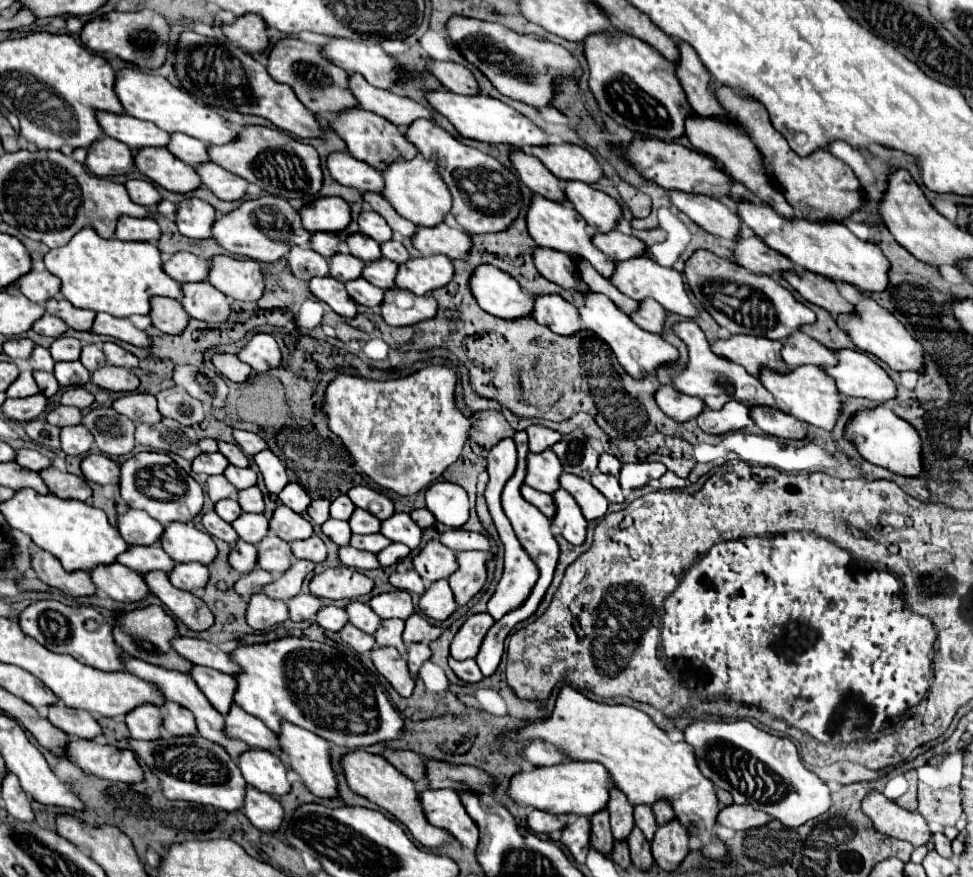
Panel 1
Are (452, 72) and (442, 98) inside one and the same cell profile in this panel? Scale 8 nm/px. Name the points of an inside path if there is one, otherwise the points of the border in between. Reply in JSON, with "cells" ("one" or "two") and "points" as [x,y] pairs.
{"cells":"two","points":[[442,87],[446,87],[447,89],[449,89],[449,91],[452,91],[454,94],[459,95],[473,96],[478,92]]}

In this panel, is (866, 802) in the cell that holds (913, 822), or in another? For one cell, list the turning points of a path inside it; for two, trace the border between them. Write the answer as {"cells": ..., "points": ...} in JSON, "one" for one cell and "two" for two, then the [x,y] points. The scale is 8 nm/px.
{"cells":"one","points":[[890,812]]}

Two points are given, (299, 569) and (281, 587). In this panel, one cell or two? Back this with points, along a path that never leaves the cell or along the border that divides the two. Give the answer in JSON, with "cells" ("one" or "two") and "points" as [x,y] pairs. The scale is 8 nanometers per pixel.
{"cells":"one","points":[[293,582]]}

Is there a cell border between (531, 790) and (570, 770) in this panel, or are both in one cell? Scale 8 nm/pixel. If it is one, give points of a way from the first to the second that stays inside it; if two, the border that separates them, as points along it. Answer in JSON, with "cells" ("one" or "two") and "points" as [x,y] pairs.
{"cells":"one","points":[[533,792],[575,784]]}

